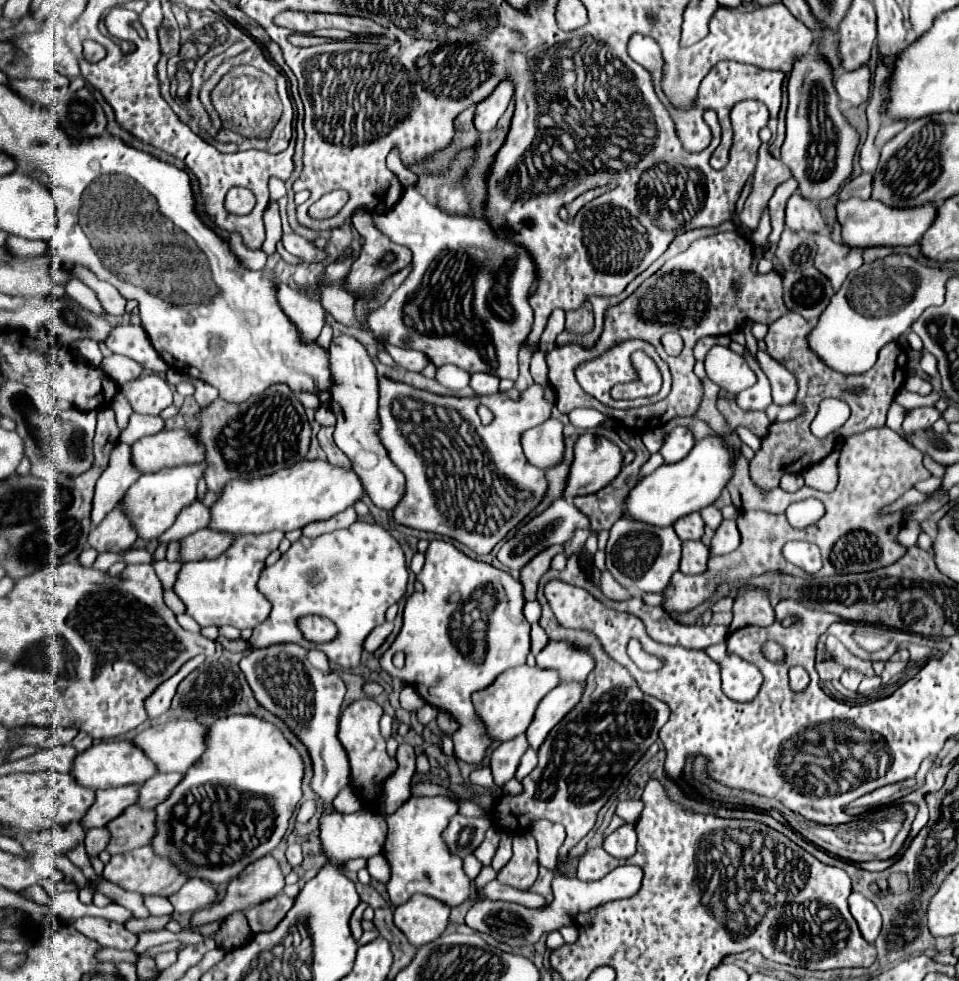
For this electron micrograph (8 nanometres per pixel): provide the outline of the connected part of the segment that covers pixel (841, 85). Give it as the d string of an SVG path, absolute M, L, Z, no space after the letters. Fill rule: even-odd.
M861 65L855 71L839 71L835 79L835 89L839 99L849 105L861 105L869 99L871 93L871 71L867 65Z

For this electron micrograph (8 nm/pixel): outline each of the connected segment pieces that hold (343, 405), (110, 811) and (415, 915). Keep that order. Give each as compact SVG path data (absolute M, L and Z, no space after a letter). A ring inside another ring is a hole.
M341 335L331 341L329 369L331 369L331 395L333 395L331 409L337 417L335 443L351 459L353 471L359 475L371 501L377 507L391 511L405 493L405 475L397 469L397 465L391 463L389 453L379 437L381 429L377 413L379 383L375 375L375 365L371 363L365 347L357 339Z
M125 785L115 789L99 791L95 797L95 803L87 809L87 813L81 817L81 825L85 829L89 827L105 827L107 821L115 819L123 809L133 805L139 797L141 785Z
M413 895L395 909L395 925L415 947L435 941L445 931L447 919L449 907L427 895Z

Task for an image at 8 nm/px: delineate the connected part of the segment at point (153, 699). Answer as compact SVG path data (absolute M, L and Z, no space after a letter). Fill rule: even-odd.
M199 655L199 657L193 657L191 661L187 661L173 677L169 677L167 681L163 681L161 685L159 685L159 689L155 689L147 699L145 699L145 711L147 711L147 715L149 715L149 719L155 719L155 717L159 717L161 713L165 713L167 709L169 709L169 705L171 705L171 699L173 699L173 695L175 695L175 691L177 691L177 685L191 673L191 671L195 671L201 663L203 663L203 655Z

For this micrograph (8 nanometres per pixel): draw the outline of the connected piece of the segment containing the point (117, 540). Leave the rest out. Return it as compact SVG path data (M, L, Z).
M115 507L97 527L89 533L89 547L97 553L125 553L135 543L135 529L131 529L131 523L123 513L119 513L119 507Z

